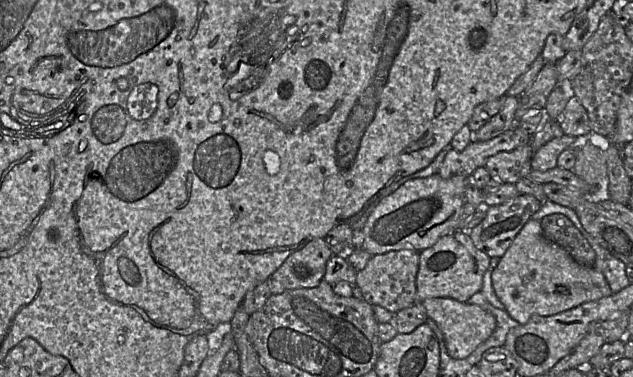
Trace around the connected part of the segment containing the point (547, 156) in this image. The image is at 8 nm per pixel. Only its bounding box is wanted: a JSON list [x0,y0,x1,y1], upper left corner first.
[531,133,590,171]

